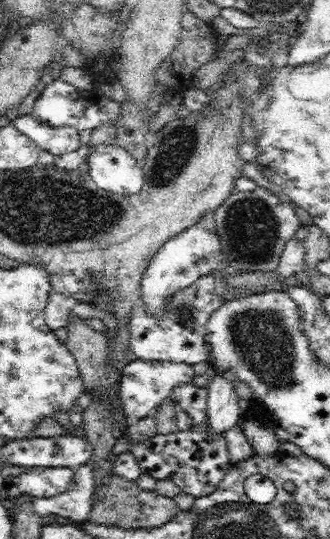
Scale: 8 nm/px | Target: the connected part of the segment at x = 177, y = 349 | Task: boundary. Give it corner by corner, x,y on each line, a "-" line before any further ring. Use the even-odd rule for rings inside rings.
211,274
202,275
189,287
177,291
167,303
166,311
163,311
161,317
146,313
144,305
131,311
128,348
133,351
133,355
145,362
187,363
192,366
209,362
211,350
206,343
206,325
211,314
219,309
224,300
213,292
213,280

